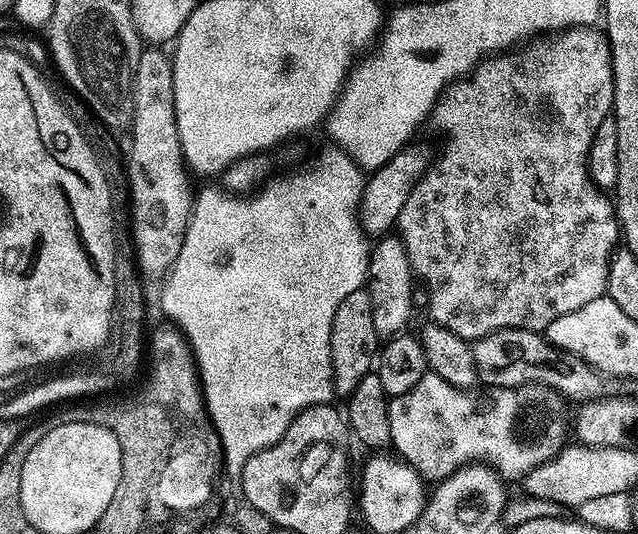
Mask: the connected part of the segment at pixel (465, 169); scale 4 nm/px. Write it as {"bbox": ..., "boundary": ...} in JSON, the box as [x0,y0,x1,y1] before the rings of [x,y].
{"bbox":[396,27,619,343],"boundary":[[[565,27],[552,35],[538,36],[512,51],[486,56],[471,73],[452,82],[433,106],[431,121],[445,136],[445,146],[433,166],[430,164],[414,182],[398,215],[396,228],[405,244],[414,278],[420,284],[422,281],[429,292],[429,313],[433,316],[430,318],[470,343],[500,329],[544,331],[559,315],[567,315],[567,311],[575,311],[591,303],[591,299],[606,296],[609,262],[619,245],[619,222],[610,194],[589,177],[589,148],[599,123],[610,116],[613,107],[613,53],[609,49],[609,38],[600,28],[593,28],[597,27]]]}

